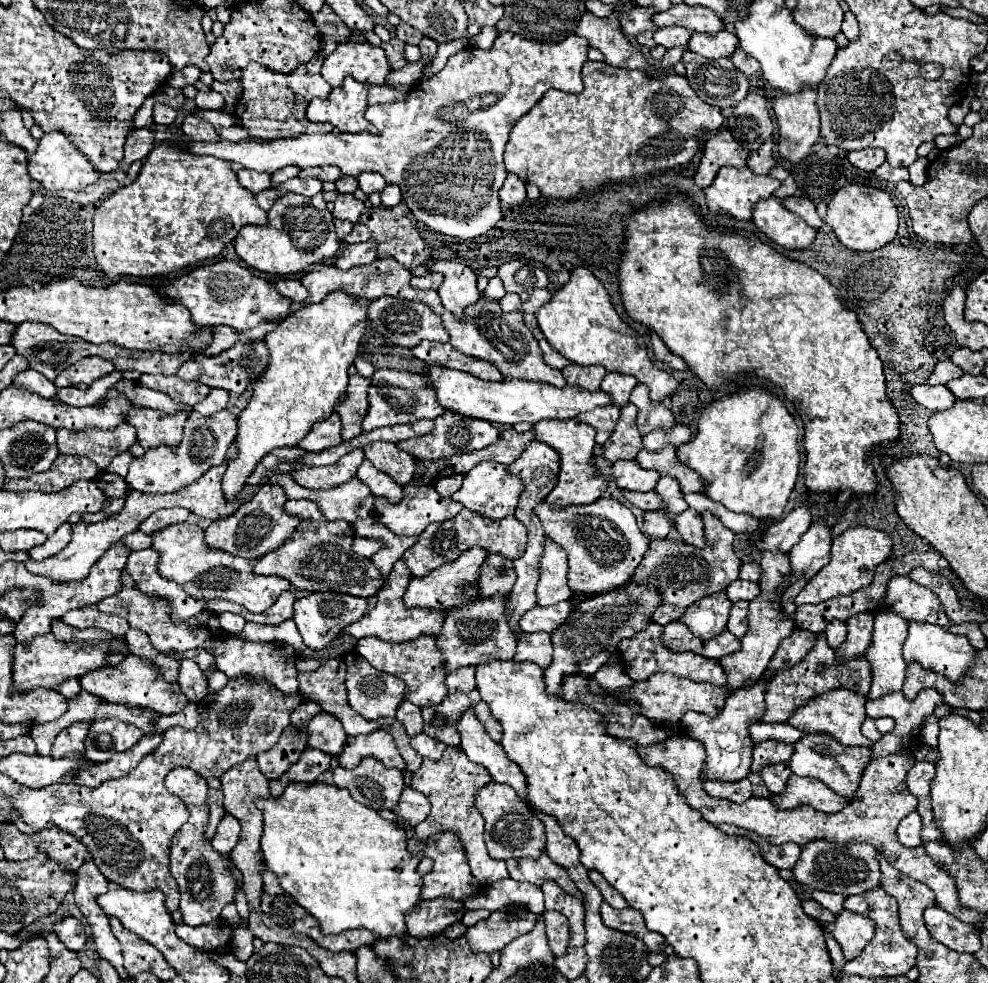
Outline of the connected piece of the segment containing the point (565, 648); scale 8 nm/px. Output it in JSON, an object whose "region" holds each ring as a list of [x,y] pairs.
{"region":[[[629,582],[621,590],[585,598],[575,608],[575,612],[569,614],[567,622],[553,632],[553,662],[545,670],[545,684],[549,688],[549,694],[557,694],[561,676],[565,672],[581,672],[583,676],[593,676],[617,650],[619,640],[635,636],[649,626],[651,616],[661,606],[661,602],[661,592],[657,592],[657,588],[653,588],[651,584],[641,582]]]}

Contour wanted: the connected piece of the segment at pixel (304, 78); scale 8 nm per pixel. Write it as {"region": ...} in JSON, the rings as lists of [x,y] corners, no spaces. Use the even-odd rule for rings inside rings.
{"region":[[[253,62],[245,68],[241,82],[243,82],[243,96],[235,106],[235,114],[241,116],[241,124],[251,132],[253,138],[275,140],[275,138],[293,138],[299,134],[327,134],[329,128],[333,128],[333,126],[325,126],[325,124],[315,124],[311,120],[307,120],[307,116],[305,116],[305,110],[315,96],[331,92],[331,86],[323,80],[321,74],[307,74],[305,66],[297,66],[297,70],[293,70],[291,74],[279,74],[279,72],[271,72],[269,68]]]}

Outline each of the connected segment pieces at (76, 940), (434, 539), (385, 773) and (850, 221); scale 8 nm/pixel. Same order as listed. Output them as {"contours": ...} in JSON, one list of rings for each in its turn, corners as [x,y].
{"contours":[[[[63,918],[53,924],[53,932],[65,944],[65,948],[79,952],[85,944],[85,928],[77,918]]],[[[463,508],[455,518],[445,520],[445,522],[437,522],[437,524],[429,524],[423,534],[419,536],[419,542],[415,546],[411,546],[403,558],[411,570],[411,574],[415,578],[421,578],[425,574],[429,574],[431,570],[439,568],[445,562],[453,562],[461,552],[473,548],[473,546],[481,546],[489,552],[501,554],[509,560],[517,560],[525,554],[525,544],[527,544],[527,528],[515,518],[503,518],[503,520],[489,520],[477,512],[471,512],[467,508]]],[[[375,758],[361,760],[353,770],[337,766],[333,770],[333,780],[335,786],[347,788],[353,800],[373,810],[393,808],[405,786],[401,770],[385,768]]],[[[847,184],[831,198],[825,222],[849,250],[877,250],[895,238],[899,216],[887,192],[863,184]]]]}

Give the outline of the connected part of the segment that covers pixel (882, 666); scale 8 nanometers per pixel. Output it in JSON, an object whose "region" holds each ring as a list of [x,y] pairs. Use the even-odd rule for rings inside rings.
{"region":[[[891,610],[879,612],[875,616],[875,630],[873,630],[873,644],[867,652],[867,662],[871,664],[873,670],[873,684],[871,684],[871,692],[869,698],[881,698],[887,692],[899,692],[903,688],[903,678],[905,678],[905,660],[901,656],[901,648],[903,642],[907,638],[907,622],[897,616]]]}

